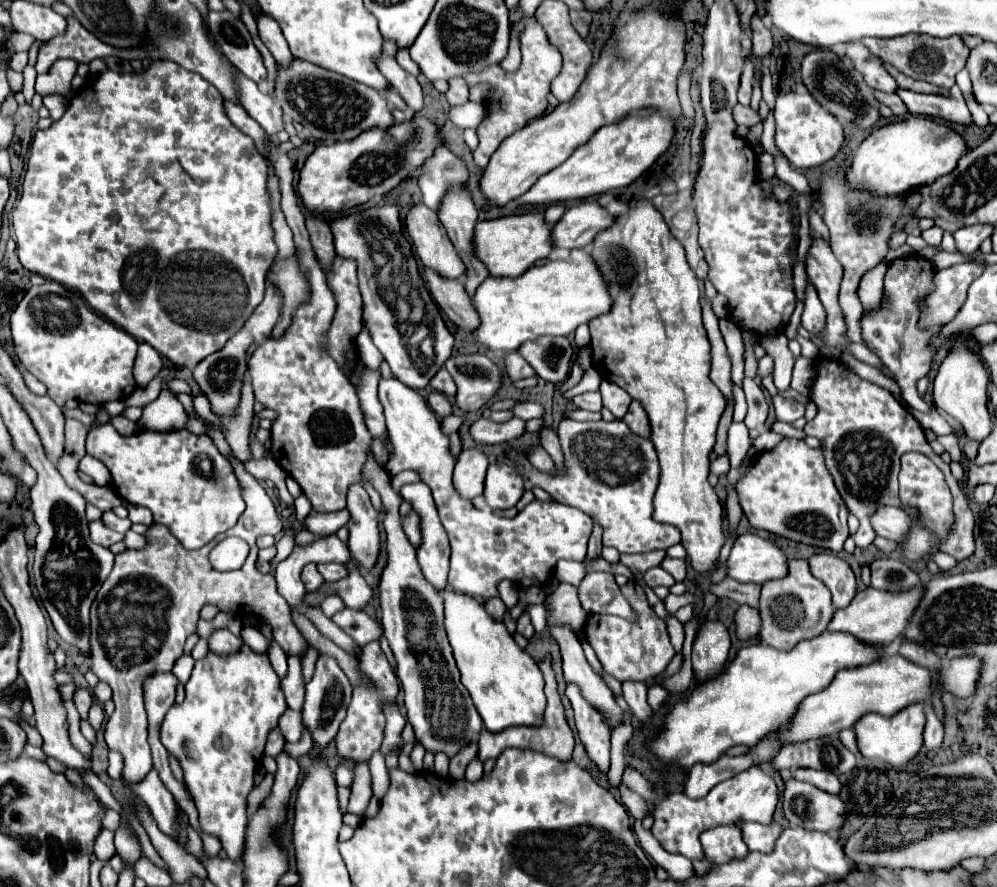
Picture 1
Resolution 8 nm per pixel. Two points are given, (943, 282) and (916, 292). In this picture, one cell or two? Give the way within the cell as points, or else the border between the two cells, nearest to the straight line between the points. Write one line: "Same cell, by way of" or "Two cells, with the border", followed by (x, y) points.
Two cells, with the border (935, 272), (933, 290), (926, 296), (923, 303), (920, 304), (919, 327), (921, 329), (941, 327)

